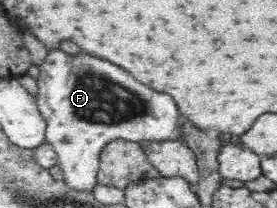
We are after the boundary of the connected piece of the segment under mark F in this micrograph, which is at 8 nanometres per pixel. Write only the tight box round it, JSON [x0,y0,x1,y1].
[36,51,180,190]

